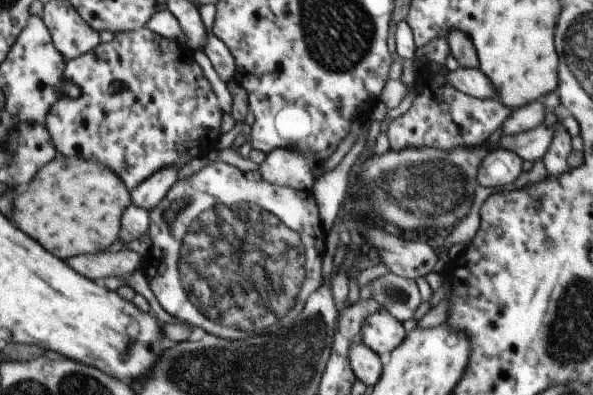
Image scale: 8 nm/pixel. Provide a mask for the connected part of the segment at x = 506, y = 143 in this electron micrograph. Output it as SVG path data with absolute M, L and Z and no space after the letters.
M539 125L519 134L501 135L499 147L491 151L505 149L517 154L523 160L534 163L536 160L542 160L553 140L553 135L554 128L549 129L544 125Z

